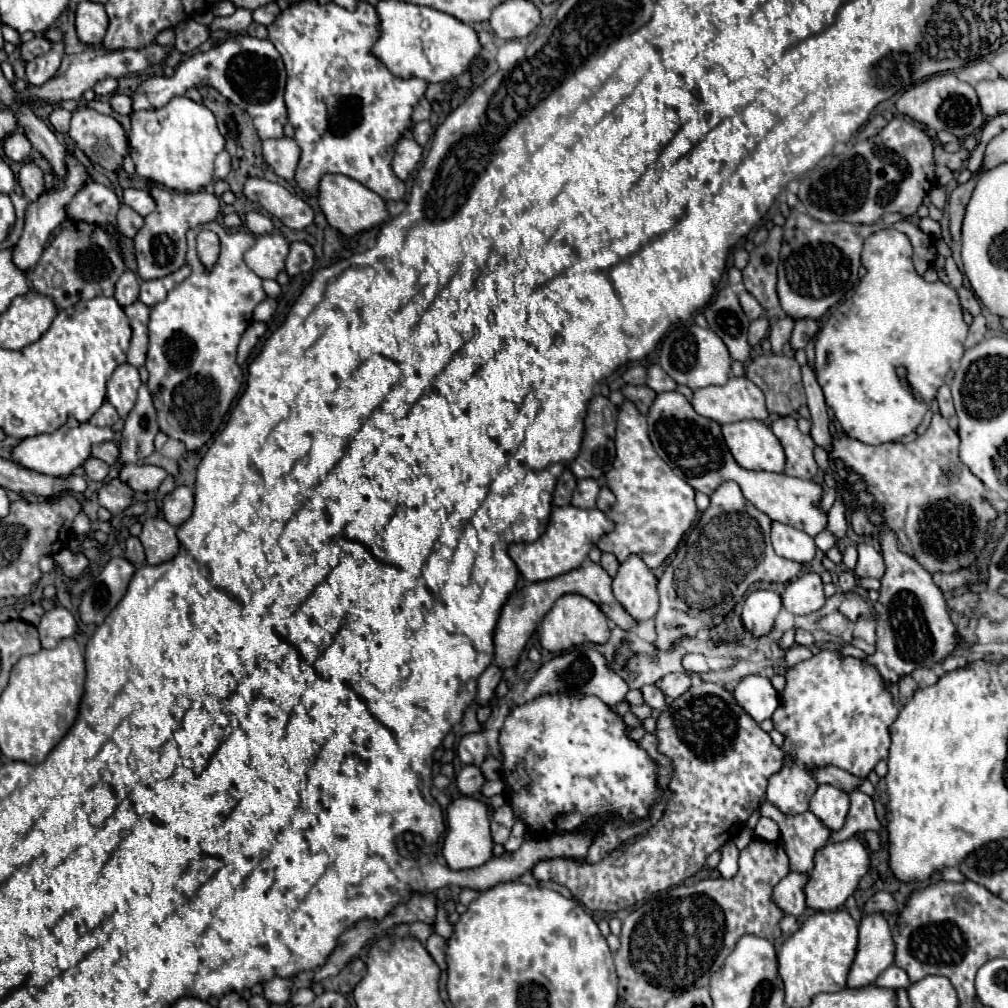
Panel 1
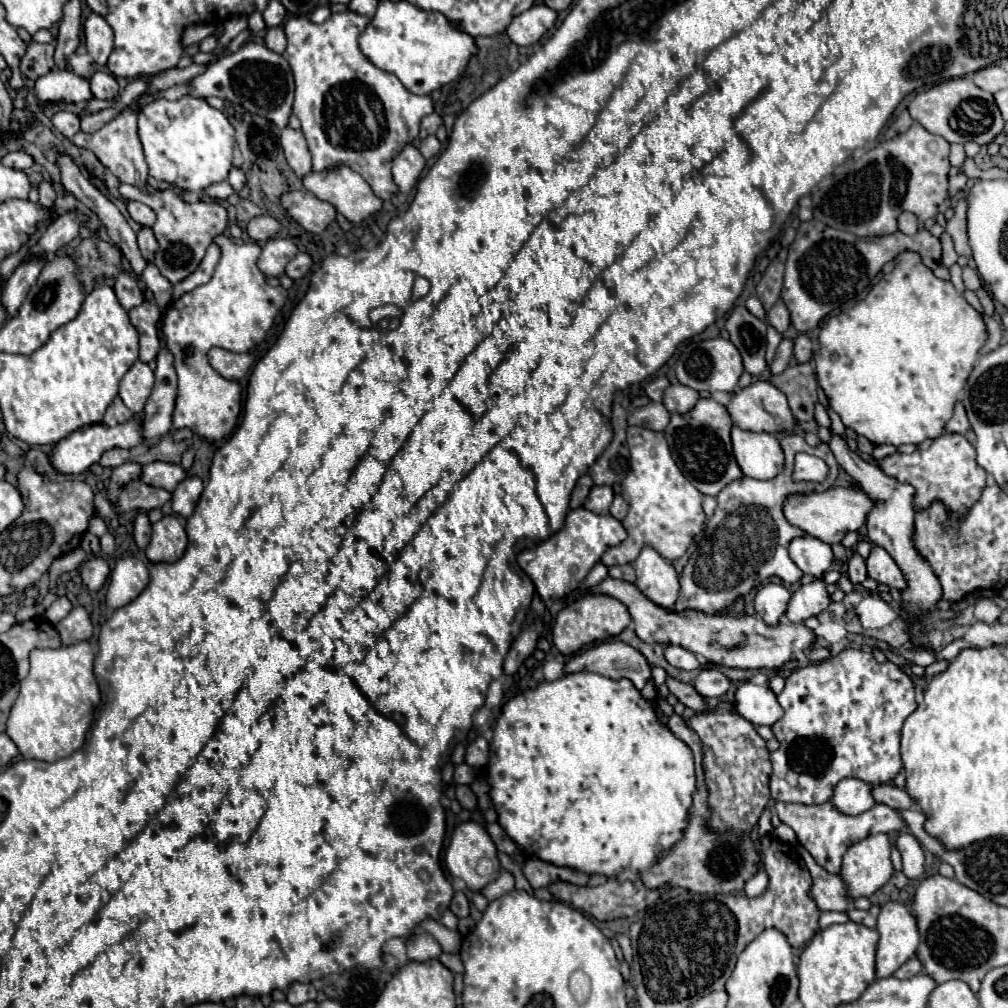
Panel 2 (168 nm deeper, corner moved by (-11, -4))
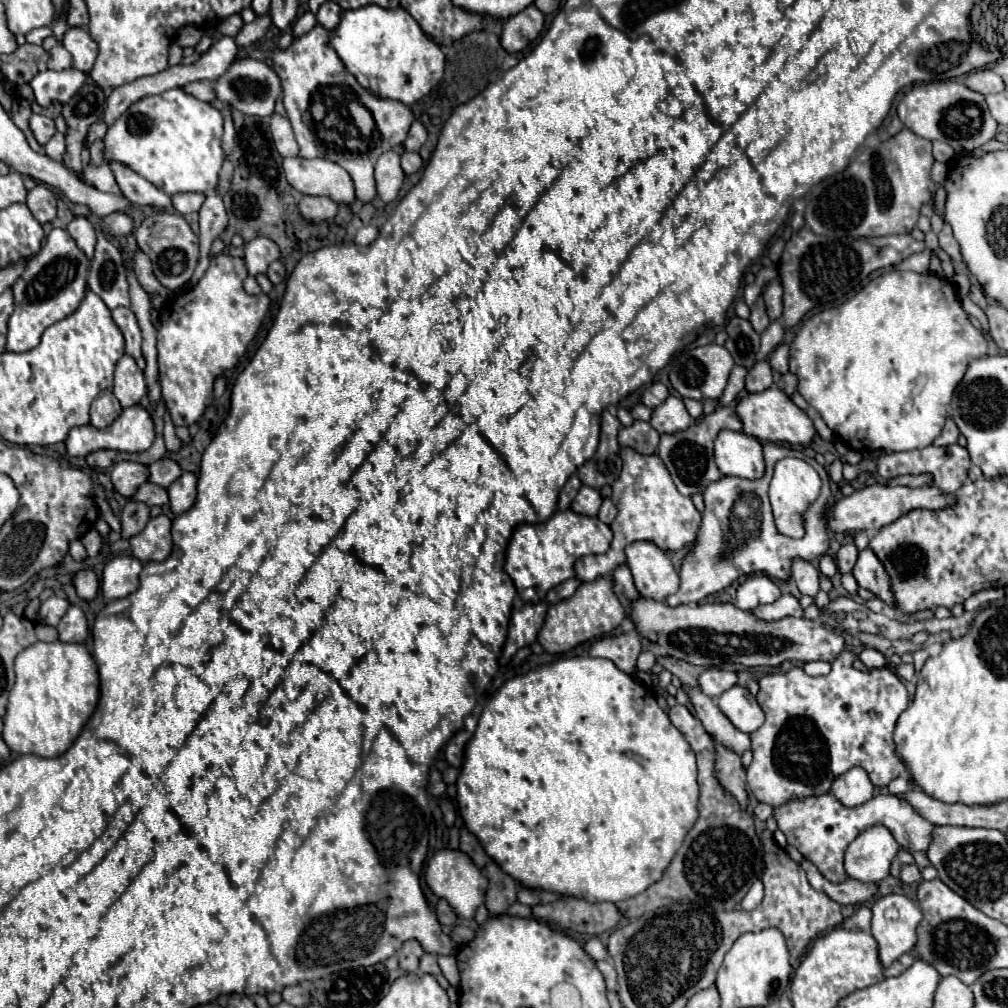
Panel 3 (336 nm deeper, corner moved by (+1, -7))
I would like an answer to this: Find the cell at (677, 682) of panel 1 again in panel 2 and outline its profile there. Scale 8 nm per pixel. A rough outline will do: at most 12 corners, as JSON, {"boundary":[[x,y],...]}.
{"boundary":[[704,668],[692,684],[702,696],[724,696],[732,682]]}

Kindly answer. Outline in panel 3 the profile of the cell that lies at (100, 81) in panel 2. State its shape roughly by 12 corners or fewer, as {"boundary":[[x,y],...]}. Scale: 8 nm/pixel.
{"boundary":[[84,83],[66,103],[68,123],[64,163],[80,171],[86,131],[102,119],[104,91]]}

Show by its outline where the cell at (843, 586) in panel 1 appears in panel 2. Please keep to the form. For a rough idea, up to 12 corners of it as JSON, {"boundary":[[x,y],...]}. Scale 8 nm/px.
{"boundary":[[860,554],[848,562],[852,584],[866,580],[866,562]]}

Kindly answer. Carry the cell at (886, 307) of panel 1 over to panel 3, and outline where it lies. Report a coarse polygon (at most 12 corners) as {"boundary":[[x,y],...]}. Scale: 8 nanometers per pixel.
{"boundary":[[938,275],[812,315],[798,391],[852,449],[930,445],[986,339]]}

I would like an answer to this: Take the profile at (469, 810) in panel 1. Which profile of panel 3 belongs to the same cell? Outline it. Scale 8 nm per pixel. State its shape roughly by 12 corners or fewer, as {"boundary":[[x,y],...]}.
{"boundary":[[460,849],[438,851],[426,883],[466,919],[488,879]]}

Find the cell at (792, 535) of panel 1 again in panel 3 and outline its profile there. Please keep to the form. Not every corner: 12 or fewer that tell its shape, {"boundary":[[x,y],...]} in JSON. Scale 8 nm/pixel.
{"boundary":[[792,559],[792,577],[802,595],[818,593],[820,571],[806,559]]}

